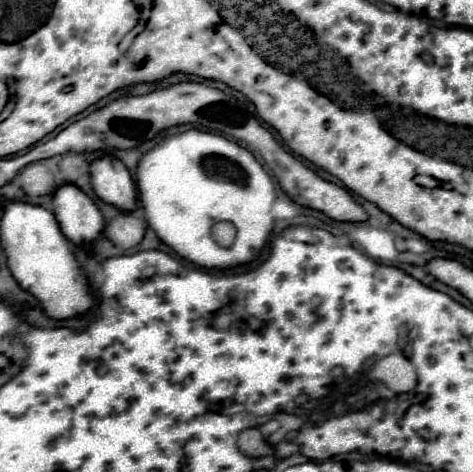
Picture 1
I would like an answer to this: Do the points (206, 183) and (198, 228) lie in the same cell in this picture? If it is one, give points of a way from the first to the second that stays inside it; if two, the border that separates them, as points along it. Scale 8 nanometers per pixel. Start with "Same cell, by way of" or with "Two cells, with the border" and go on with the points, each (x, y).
Same cell, by way of (199, 206)

